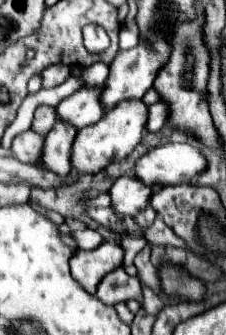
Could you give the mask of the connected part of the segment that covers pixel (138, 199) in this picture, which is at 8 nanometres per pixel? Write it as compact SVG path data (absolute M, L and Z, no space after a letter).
M123 175L113 183L113 187L109 191L111 201L113 201L113 209L119 215L135 217L139 211L143 211L149 205L149 197L153 195L155 189L157 187L143 183L139 177Z

